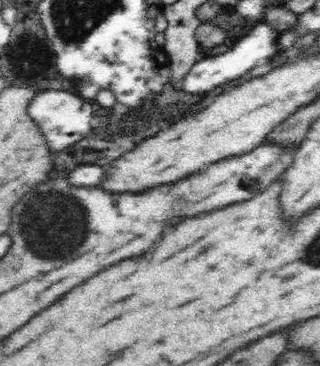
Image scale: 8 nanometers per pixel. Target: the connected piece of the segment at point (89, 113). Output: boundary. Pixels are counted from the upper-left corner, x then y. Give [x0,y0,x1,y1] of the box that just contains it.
[29,90,98,156]

